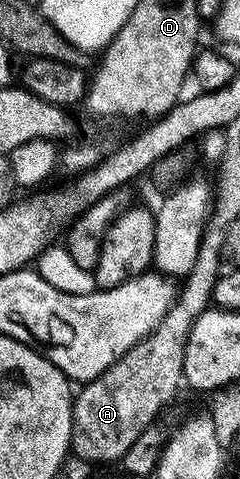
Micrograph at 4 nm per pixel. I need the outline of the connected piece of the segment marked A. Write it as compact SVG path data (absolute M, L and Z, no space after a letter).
M203 247L199 249L196 255L196 263L192 271L186 274L184 284L186 286L179 288L176 293L174 306L169 309L158 326L148 336L143 339L139 345L129 349L122 358L114 365L108 367L95 381L87 381L77 390L74 402L74 433L70 437L73 456L83 457L86 461L114 461L121 462L124 451L140 439L140 435L145 429L155 424L159 420L158 416L162 413L162 408L173 399L178 393L178 388L183 388L184 378L184 351L188 343L188 335L192 331L192 323L205 309L211 308L212 287L220 275L218 269L220 262L220 253L217 248L209 249Z

